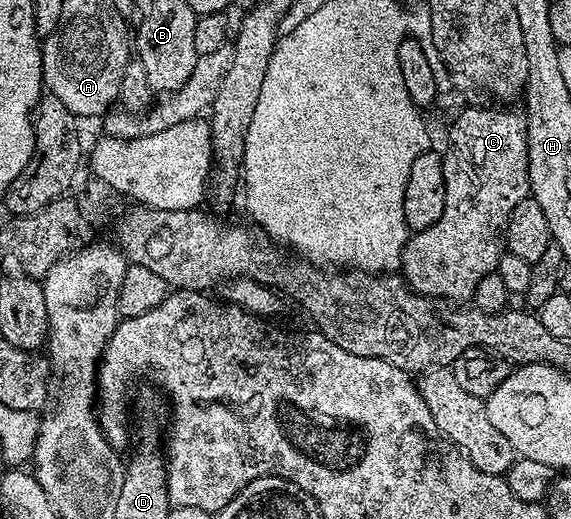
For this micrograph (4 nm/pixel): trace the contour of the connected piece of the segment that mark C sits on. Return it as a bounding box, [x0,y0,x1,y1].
[400,105,530,304]

